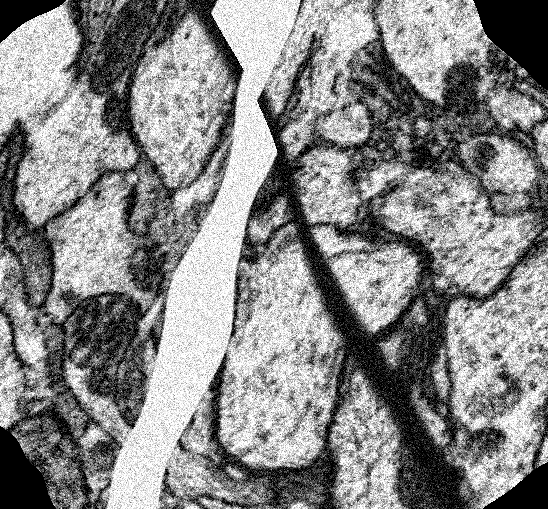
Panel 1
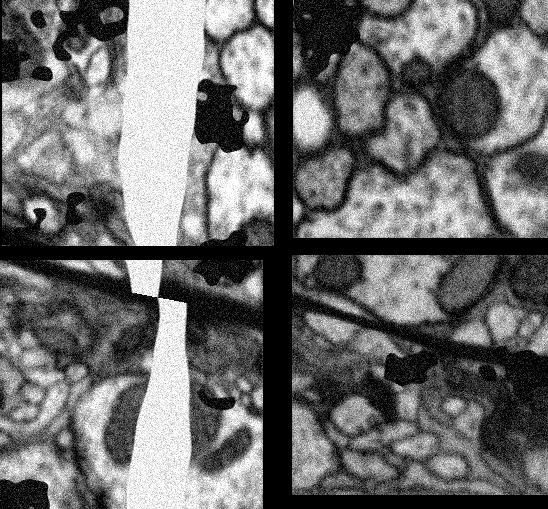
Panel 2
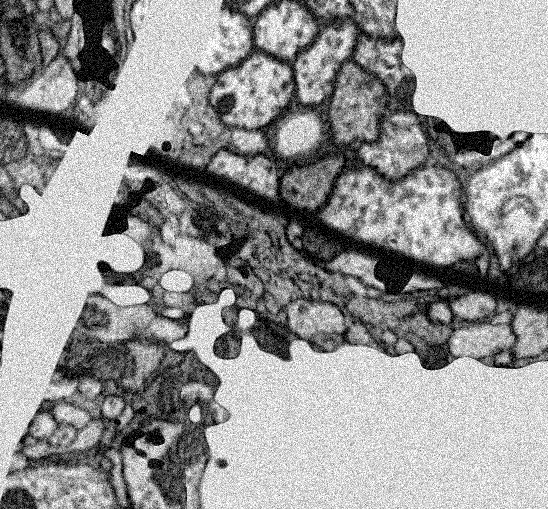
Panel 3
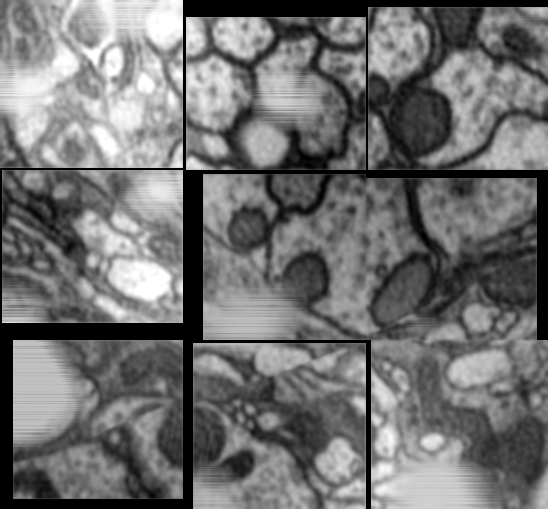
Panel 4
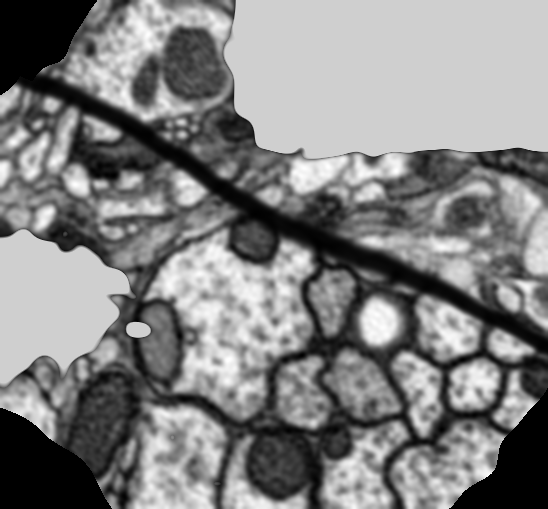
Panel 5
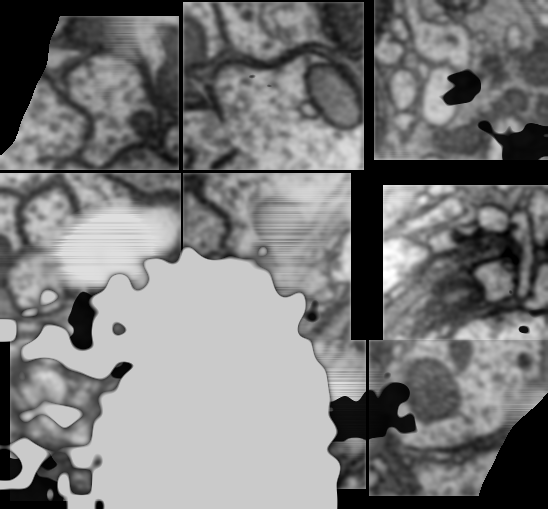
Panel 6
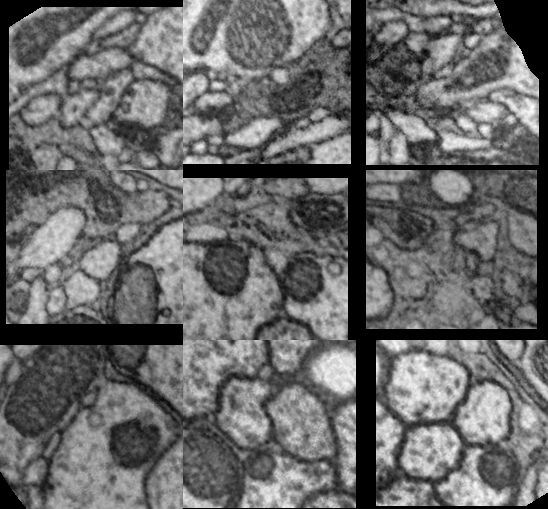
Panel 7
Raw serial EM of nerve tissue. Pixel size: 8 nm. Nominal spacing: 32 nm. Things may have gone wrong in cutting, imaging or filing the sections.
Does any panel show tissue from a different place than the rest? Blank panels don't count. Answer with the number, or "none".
1

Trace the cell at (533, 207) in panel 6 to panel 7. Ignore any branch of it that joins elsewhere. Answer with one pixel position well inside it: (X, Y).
(73, 106)

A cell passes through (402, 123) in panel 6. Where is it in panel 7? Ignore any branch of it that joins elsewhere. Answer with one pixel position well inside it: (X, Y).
(125, 233)

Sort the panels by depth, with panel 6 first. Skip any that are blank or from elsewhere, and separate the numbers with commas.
6, 3, 5, 4, 2, 7

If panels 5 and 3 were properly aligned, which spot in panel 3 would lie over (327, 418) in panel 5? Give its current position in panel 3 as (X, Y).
(397, 111)

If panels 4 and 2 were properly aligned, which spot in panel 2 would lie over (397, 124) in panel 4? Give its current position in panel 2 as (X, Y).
(445, 109)

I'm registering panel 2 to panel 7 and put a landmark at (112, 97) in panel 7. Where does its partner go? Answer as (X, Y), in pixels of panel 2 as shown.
(378, 434)

